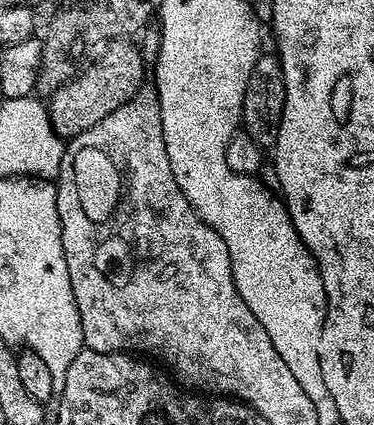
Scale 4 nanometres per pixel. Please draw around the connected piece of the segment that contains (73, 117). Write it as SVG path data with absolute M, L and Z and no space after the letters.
M126 38L110 41L101 49L93 63L83 68L74 79L69 80L64 87L56 89L49 97L50 124L58 136L69 138L80 135L88 130L88 126L96 126L100 118L108 118L112 110L116 110L121 104L127 104L137 94L144 83L144 61L141 51L130 44L133 43Z

